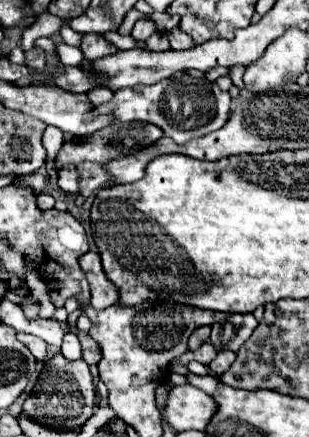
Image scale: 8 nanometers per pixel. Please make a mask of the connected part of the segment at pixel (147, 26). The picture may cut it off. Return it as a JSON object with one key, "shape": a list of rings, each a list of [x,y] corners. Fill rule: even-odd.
{"shape":[[[138,19],[136,25],[134,25],[134,29],[132,29],[132,37],[134,37],[134,41],[142,43],[142,41],[146,41],[154,31],[156,31],[156,29],[154,29],[154,23],[152,23],[150,19]]]}

